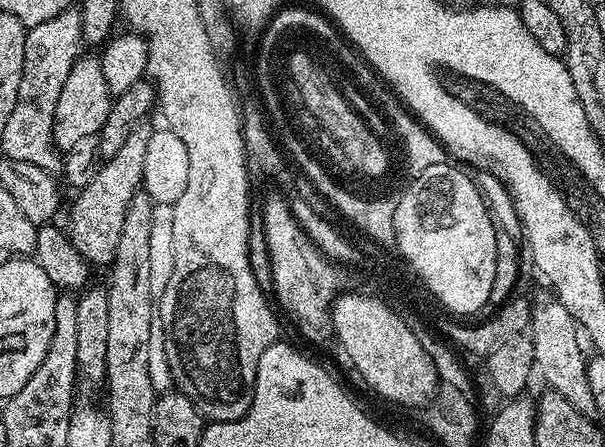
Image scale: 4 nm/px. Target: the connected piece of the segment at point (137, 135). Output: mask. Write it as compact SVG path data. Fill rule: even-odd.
M137 124L126 136L126 144L114 152L114 156L107 159L97 169L94 180L86 184L79 191L76 203L72 206L72 215L68 218L66 233L74 248L93 267L111 267L114 254L118 248L118 240L122 237L122 224L126 220L126 208L130 204L133 194L141 189L144 180L144 165L148 142L152 139L153 131L147 130L147 125Z

